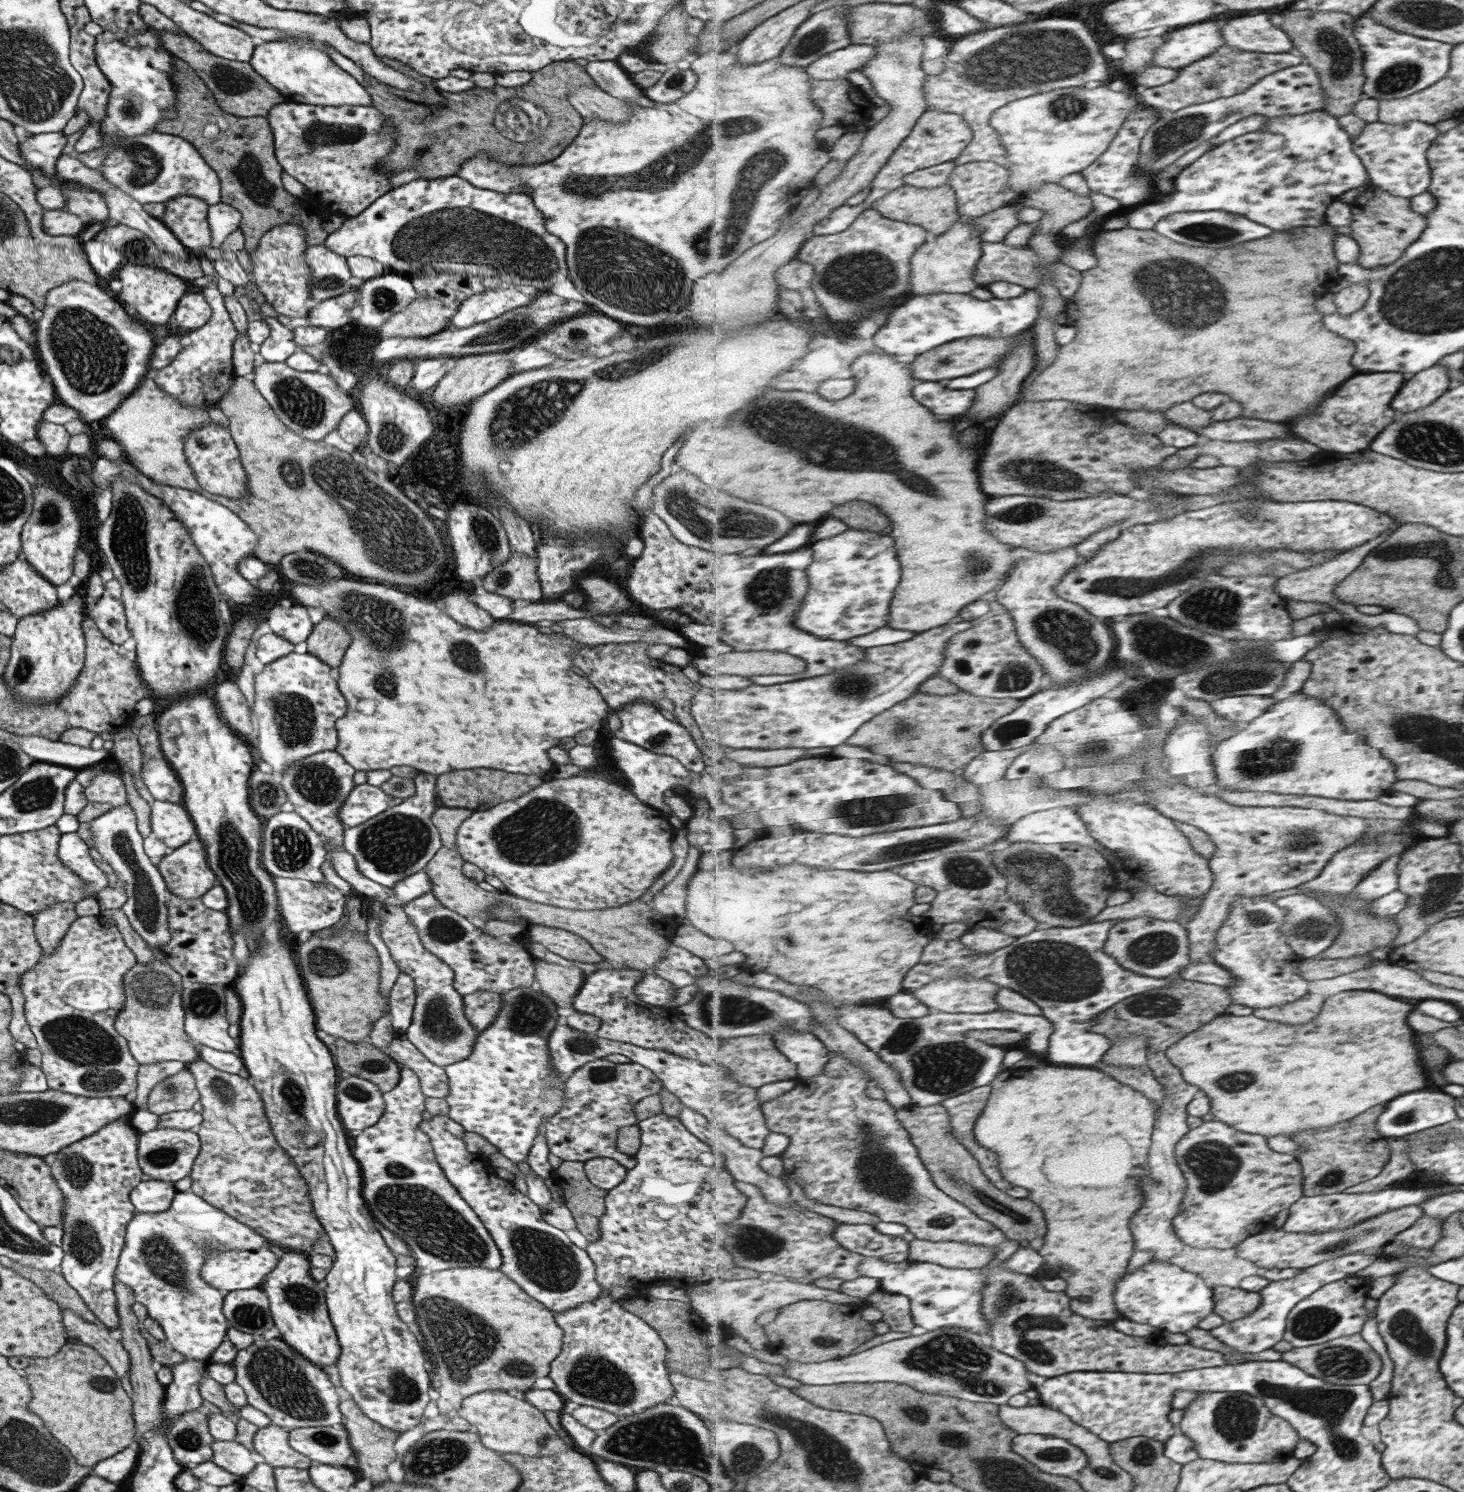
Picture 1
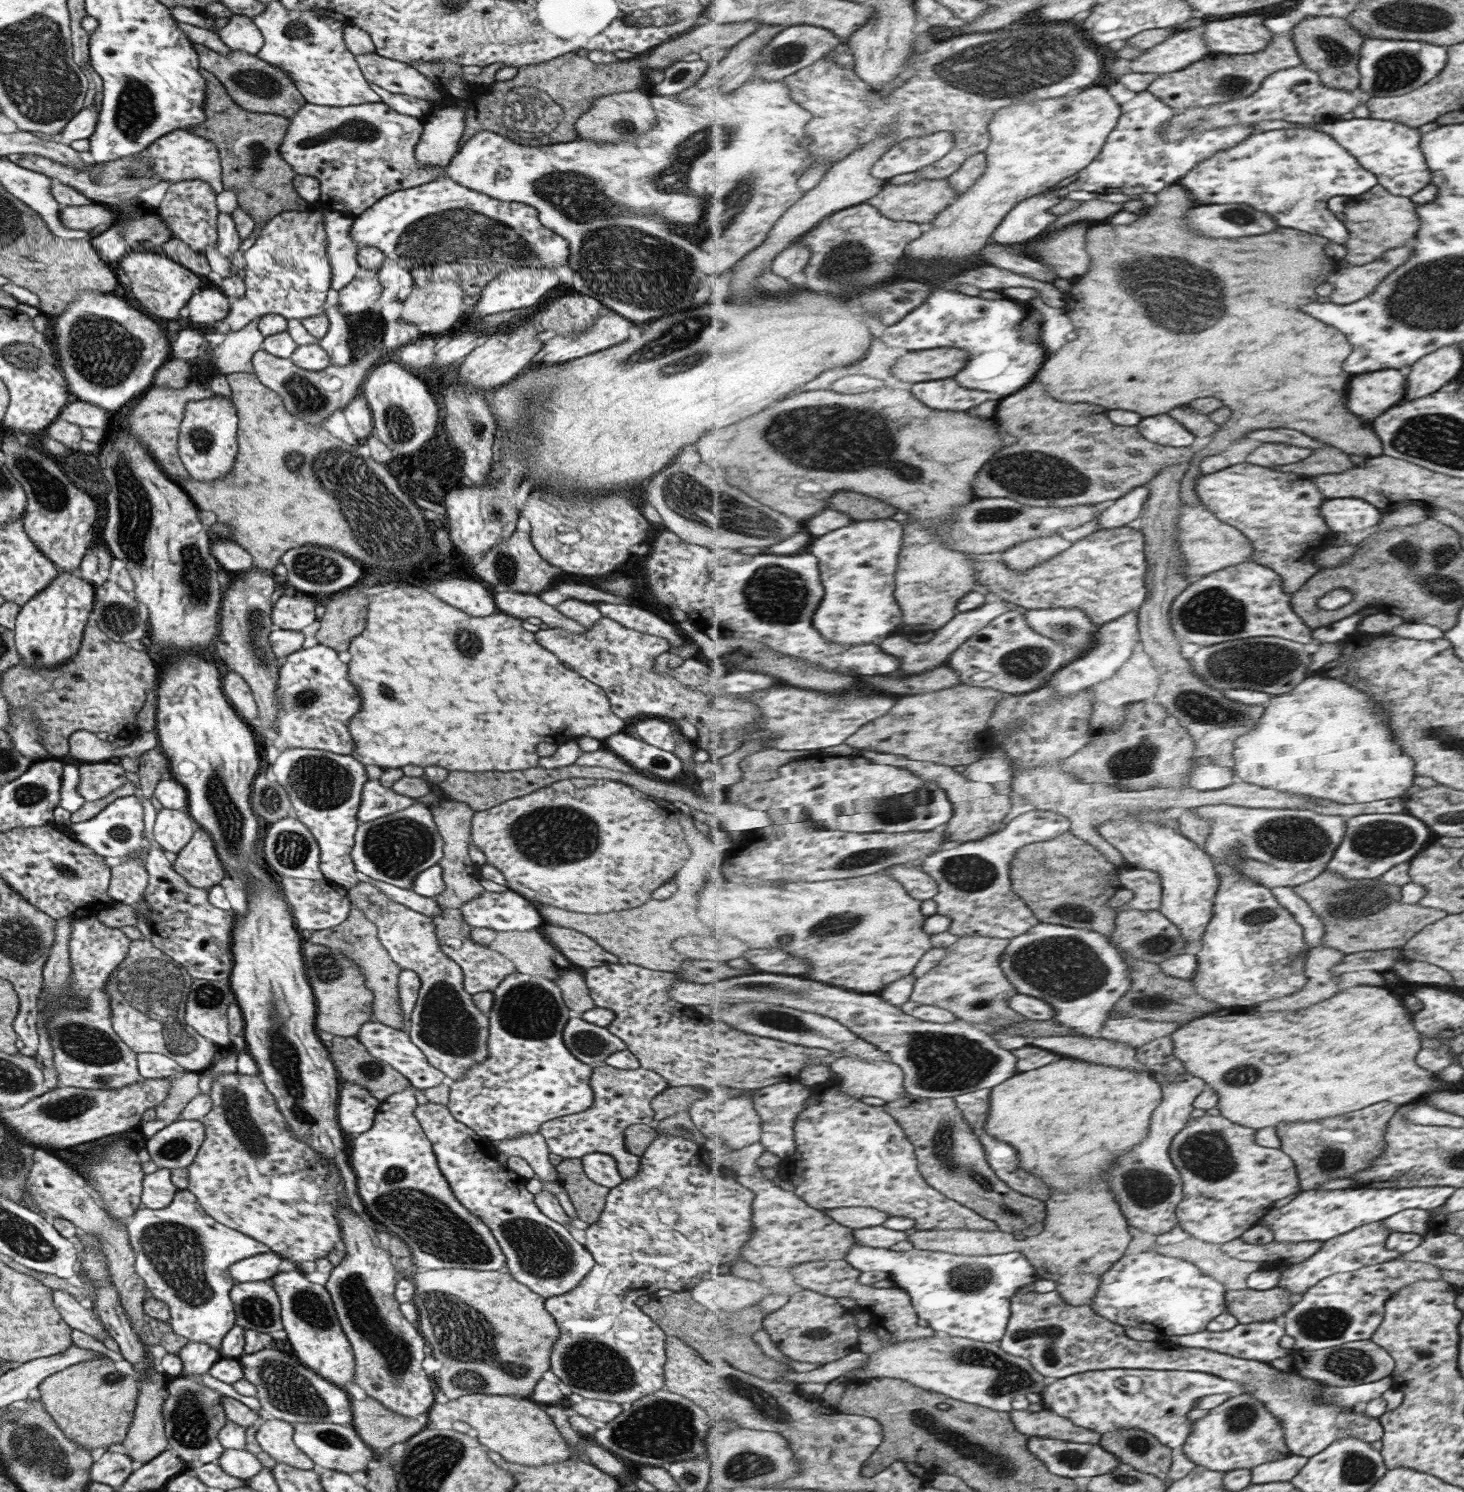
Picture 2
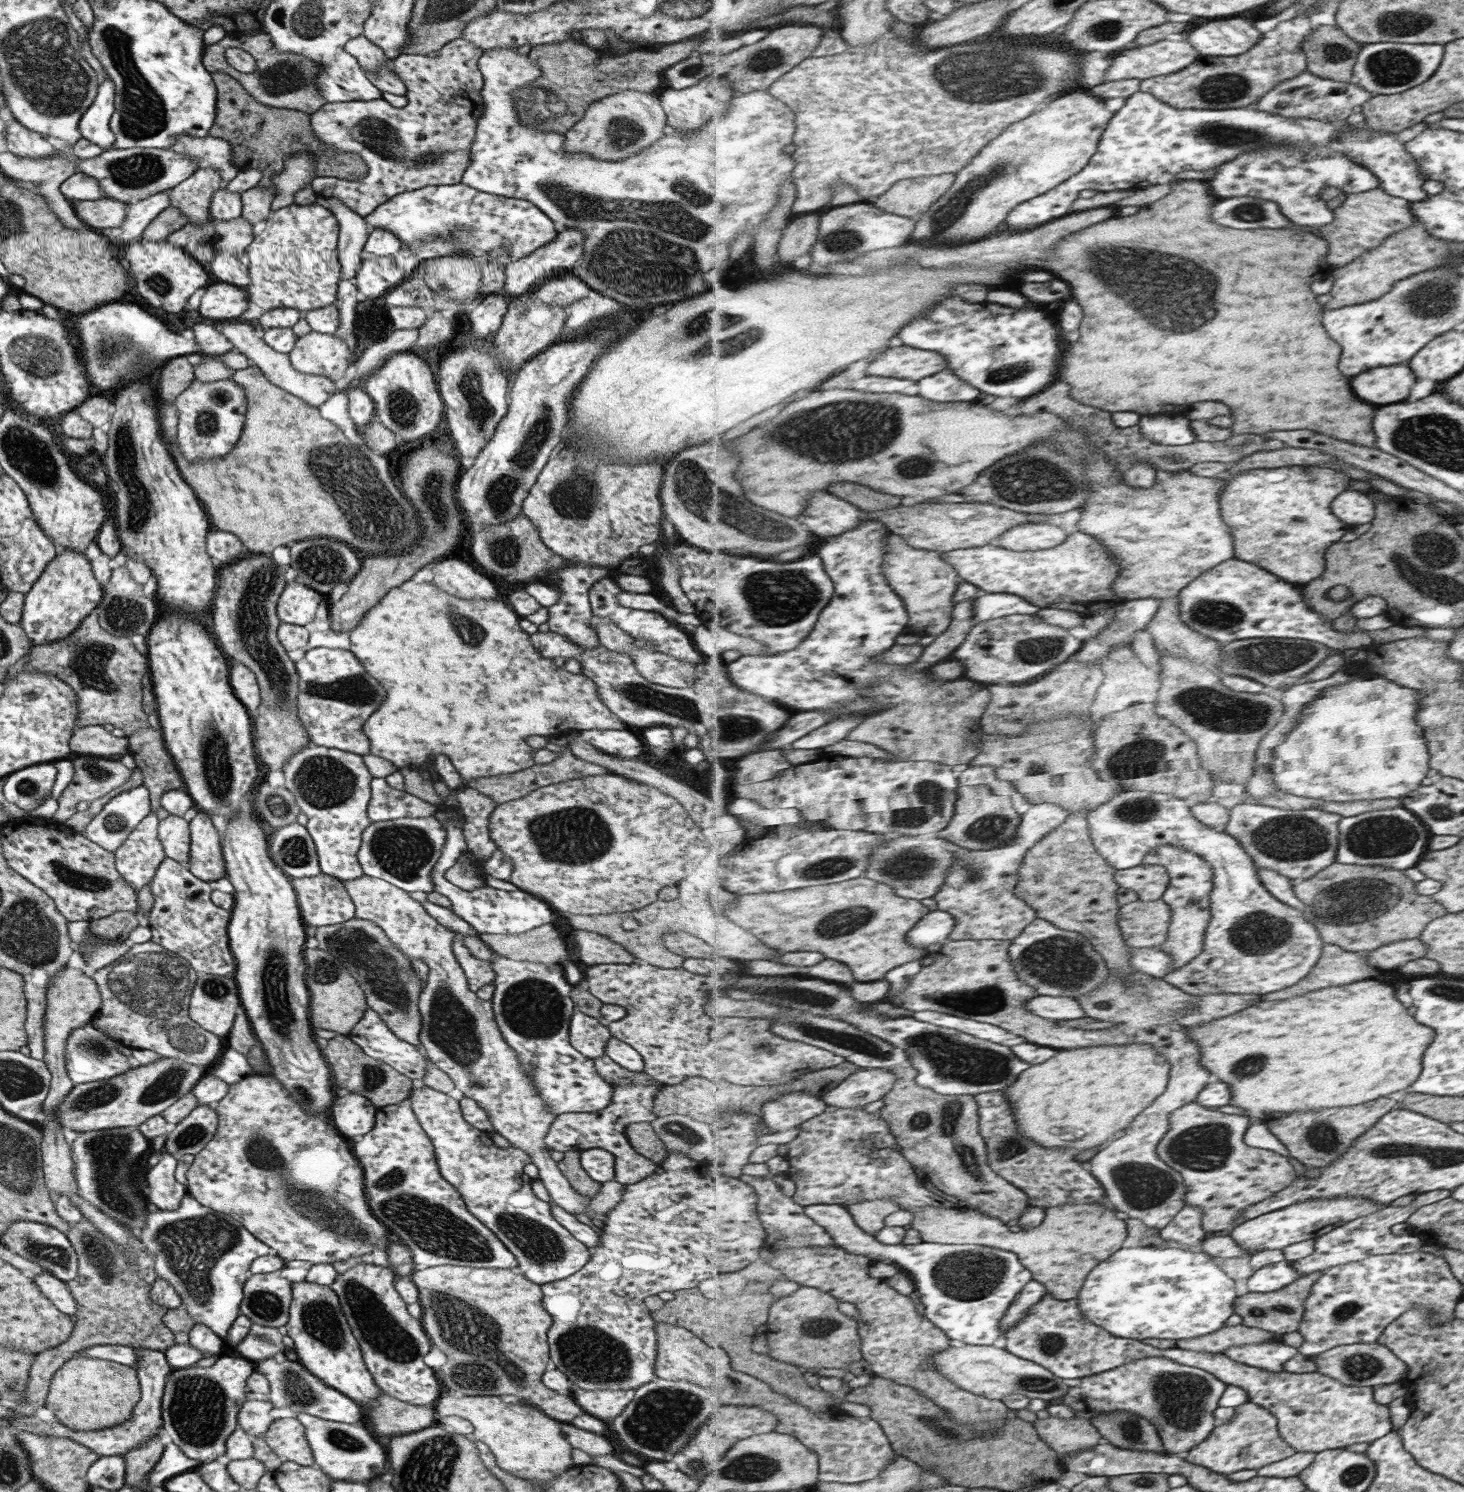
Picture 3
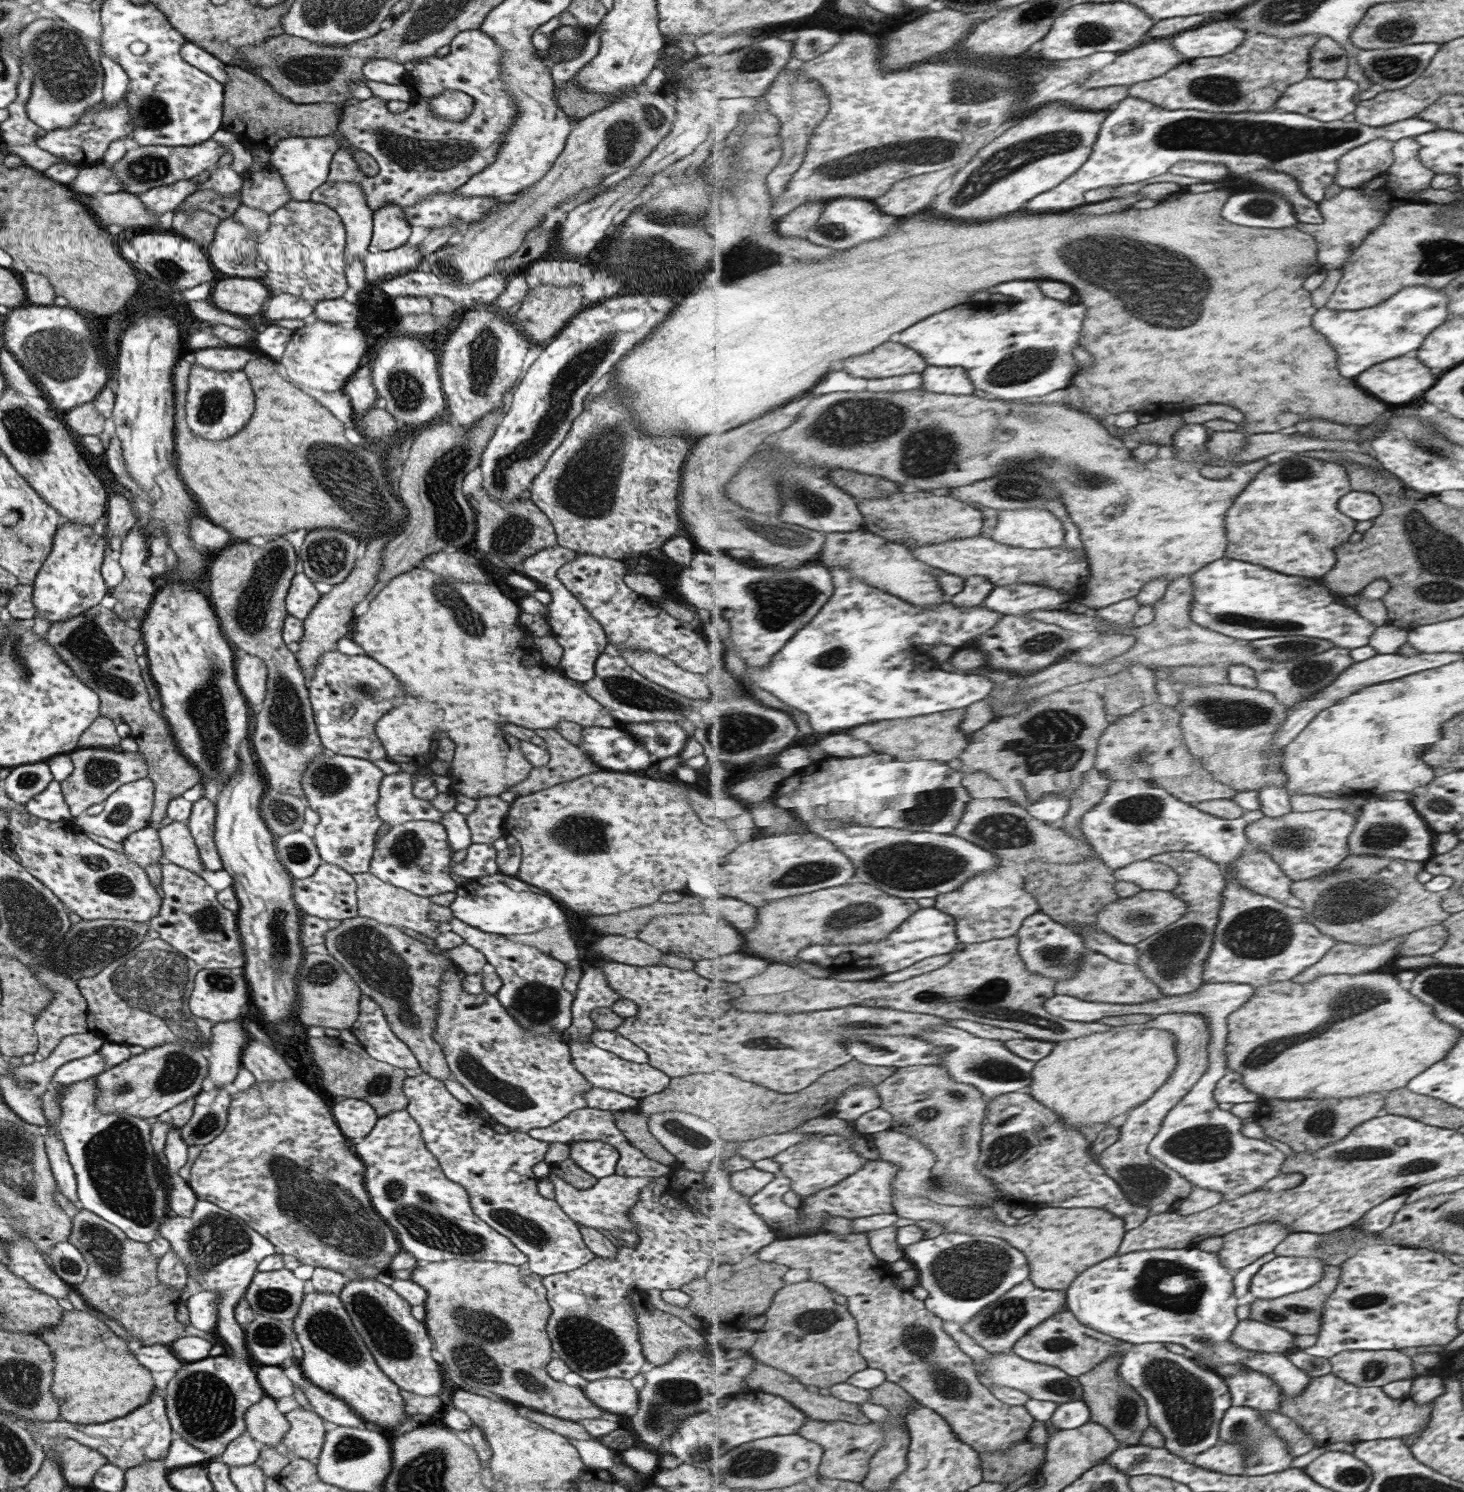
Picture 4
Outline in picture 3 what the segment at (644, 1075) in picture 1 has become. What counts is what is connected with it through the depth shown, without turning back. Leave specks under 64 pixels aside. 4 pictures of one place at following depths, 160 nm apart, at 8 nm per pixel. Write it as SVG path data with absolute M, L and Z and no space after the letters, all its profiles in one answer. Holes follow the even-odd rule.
M611 1084L611 1102L601 1110L595 1112L563 1113L555 1115L543 1142L551 1151L567 1152L582 1151L590 1148L602 1148L614 1156L615 1182L635 1184L649 1176L655 1163L648 1158L637 1154L631 1148L624 1130L628 1124L651 1122L656 1116L652 1113L652 1099L660 1086L654 1084Z

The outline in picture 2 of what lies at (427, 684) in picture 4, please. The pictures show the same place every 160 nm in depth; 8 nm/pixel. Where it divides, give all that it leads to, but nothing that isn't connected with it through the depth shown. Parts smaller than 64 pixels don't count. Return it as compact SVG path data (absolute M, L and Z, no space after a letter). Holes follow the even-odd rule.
M401 586L401 588L391 588L391 590L385 590L381 594L375 594L375 596L368 597L369 606L367 607L367 622L365 622L365 630L362 630L357 636L353 637L350 640L348 650L346 655L346 663L348 666L348 675L347 678L356 686L358 690L358 695L360 696L360 709L359 712L355 713L355 716L352 716L347 723L348 733L351 735L352 743L354 747L352 748L351 755L357 762L364 764L364 766L369 766L369 764L374 764L381 769L385 768L395 768L400 769L402 766L407 766L407 764L413 764L413 766L441 766L445 770L465 770L465 772L483 772L483 770L497 770L497 772L509 772L509 770L523 770L523 768L531 768L531 766L537 766L537 754L535 754L535 744L537 742L549 742L553 738L561 738L563 732L569 732L569 736L591 736L598 741L604 739L606 736L611 736L612 734L623 732L626 721L617 718L611 711L610 706L603 692L603 689L599 688L596 684L590 683L588 680L584 679L584 676L579 676L575 671L569 669L564 663L561 664L561 661L554 655L551 654L548 650L545 650L542 646L539 646L535 642L533 633L523 629L521 627L522 619L518 619L508 614L502 613L501 611L493 611L487 616L469 616L461 610L455 610L454 606L447 606L445 602L437 600L433 594L425 592L423 588L417 588L417 586Z

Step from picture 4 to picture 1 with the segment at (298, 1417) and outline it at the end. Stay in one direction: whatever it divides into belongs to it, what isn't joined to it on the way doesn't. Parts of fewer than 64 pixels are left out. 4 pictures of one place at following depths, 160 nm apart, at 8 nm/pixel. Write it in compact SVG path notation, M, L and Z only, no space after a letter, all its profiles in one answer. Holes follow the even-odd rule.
M269 1423L258 1428L252 1438L254 1452L262 1456L271 1468L307 1469L312 1464L306 1456L293 1450L288 1443L288 1432L280 1426Z

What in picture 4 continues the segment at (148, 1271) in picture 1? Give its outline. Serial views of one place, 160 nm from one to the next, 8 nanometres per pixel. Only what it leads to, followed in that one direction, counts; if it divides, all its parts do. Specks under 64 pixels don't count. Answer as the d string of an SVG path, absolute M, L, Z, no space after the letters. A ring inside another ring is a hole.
M196 1200L187 1217L166 1216L158 1226L158 1234L170 1244L175 1256L183 1261L187 1278L195 1279L199 1291L215 1292L219 1296L218 1315L213 1335L219 1336L231 1349L231 1358L253 1364L244 1345L244 1330L235 1322L234 1308L256 1272L257 1264L276 1250L258 1232L249 1228L244 1220L204 1200Z

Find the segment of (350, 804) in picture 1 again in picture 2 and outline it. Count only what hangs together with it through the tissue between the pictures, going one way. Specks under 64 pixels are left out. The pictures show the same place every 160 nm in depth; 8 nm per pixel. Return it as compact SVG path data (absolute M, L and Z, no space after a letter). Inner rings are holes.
M367 780L361 788L361 800L355 820L358 823L369 823L371 820L411 807L415 803L416 799L401 796L390 788L384 788L378 780Z

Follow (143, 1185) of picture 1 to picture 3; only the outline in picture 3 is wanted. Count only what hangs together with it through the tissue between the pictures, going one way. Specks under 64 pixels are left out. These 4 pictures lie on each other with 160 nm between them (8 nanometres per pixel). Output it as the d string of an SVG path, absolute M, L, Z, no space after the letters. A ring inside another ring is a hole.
M161 1152L159 1161L143 1175L146 1184L143 1198L150 1208L173 1210L187 1193L186 1185L175 1180L175 1167L176 1158L172 1154Z

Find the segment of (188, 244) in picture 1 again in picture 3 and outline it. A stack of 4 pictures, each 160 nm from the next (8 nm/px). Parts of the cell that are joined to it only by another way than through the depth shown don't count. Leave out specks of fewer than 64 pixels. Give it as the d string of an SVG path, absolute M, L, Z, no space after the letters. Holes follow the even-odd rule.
M211 167L198 168L182 180L177 186L169 189L170 205L186 216L187 223L201 226L211 223L208 206L213 192L223 184L221 175Z

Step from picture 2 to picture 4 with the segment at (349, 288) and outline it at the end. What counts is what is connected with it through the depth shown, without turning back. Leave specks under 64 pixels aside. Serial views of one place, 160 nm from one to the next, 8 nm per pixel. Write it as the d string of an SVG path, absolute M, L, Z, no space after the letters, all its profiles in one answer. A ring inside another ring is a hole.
M415 239L407 240L407 243L390 251L366 252L361 256L366 283L374 284L391 276L396 277L407 271L415 271L420 258L422 256L417 251Z

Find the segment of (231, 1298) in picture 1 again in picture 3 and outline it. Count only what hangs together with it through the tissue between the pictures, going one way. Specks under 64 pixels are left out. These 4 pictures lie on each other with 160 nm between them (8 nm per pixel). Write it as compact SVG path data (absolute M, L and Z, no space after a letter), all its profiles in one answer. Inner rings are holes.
M280 1270L271 1273L252 1275L243 1284L243 1297L239 1312L251 1324L283 1329L287 1323L288 1308L291 1302L291 1282L281 1276Z

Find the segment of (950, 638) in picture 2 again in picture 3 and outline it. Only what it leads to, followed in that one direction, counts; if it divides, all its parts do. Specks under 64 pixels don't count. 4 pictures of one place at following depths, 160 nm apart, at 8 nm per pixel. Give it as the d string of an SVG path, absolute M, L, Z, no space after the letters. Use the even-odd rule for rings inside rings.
M985 593L974 602L974 626L977 623L1011 615L1031 615L1041 612L1036 604L1011 593Z

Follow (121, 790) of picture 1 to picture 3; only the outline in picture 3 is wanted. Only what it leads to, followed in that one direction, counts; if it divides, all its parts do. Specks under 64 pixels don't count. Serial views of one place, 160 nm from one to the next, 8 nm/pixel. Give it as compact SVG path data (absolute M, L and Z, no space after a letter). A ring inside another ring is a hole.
M76 756L72 762L74 768L73 779L65 790L59 794L56 802L58 803L58 810L55 815L51 817L53 822L64 823L67 818L75 814L75 807L79 802L91 803L93 800L105 796L111 790L125 785L127 780L131 777L132 770L123 766L118 760L104 759L96 756Z

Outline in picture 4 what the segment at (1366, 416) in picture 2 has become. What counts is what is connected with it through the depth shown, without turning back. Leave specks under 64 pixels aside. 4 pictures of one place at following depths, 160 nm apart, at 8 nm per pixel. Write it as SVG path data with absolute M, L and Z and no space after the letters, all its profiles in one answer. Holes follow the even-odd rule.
M1397 356L1395 360L1377 364L1357 378L1359 386L1389 404L1411 402L1431 388L1433 382L1431 370L1411 356Z

